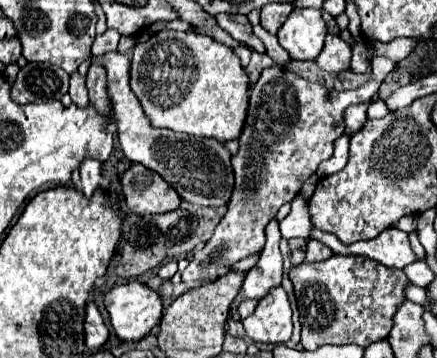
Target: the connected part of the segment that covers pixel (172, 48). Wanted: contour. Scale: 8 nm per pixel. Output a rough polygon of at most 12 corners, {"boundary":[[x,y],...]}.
{"boundary":[[206,35],[134,47],[130,89],[154,127],[238,139],[248,83]]}

